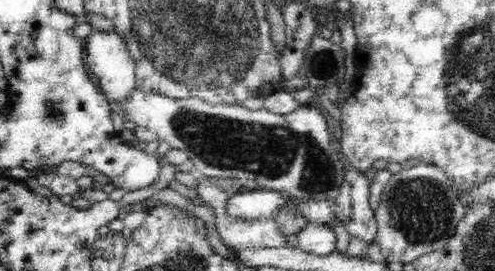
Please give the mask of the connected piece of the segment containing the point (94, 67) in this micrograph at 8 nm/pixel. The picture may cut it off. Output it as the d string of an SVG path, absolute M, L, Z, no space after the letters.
M96 31L88 37L86 41L86 63L87 69L92 71L92 75L98 77L98 83L102 92L108 96L108 100L117 102L117 106L124 105L131 97L131 94L137 90L136 87L136 62L128 51L127 43L115 31Z

